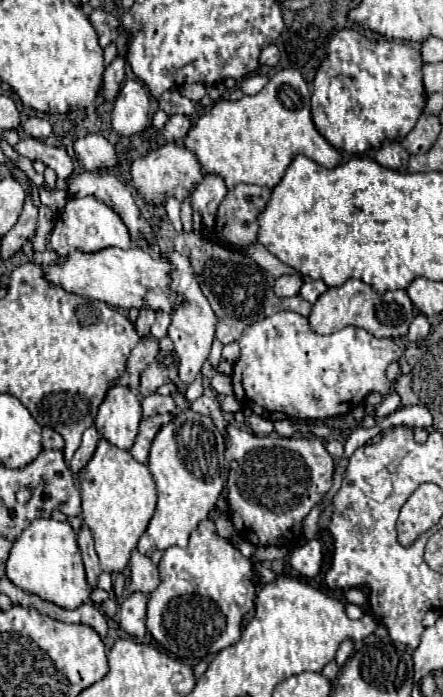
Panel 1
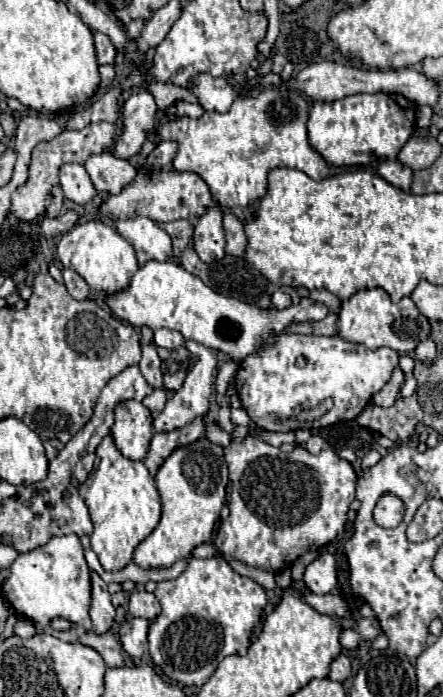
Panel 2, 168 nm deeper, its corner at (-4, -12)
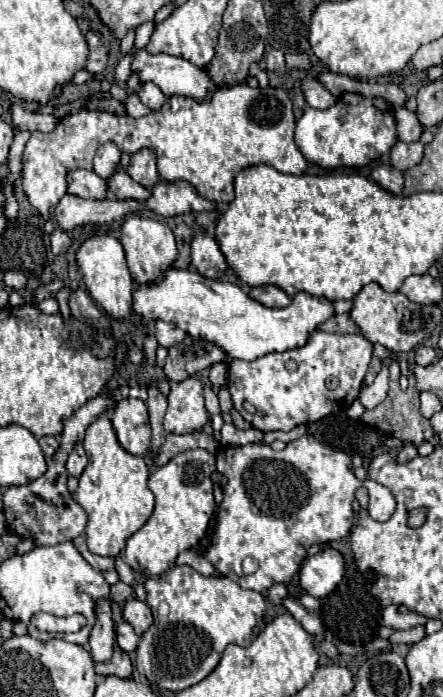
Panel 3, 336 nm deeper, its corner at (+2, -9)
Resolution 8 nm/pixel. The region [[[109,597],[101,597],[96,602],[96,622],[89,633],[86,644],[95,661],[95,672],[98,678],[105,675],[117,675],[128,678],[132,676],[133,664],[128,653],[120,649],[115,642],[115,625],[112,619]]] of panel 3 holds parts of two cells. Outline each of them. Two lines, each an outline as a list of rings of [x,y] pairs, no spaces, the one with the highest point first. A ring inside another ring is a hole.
[[[101,597],[96,602],[96,622],[89,633],[86,644],[95,662],[106,662],[112,656],[115,645],[115,625],[112,619],[111,601],[109,597]]]
[[[115,643],[112,656],[109,661],[95,662],[95,672],[98,678],[105,675],[117,675],[117,677],[128,678],[132,676],[133,664],[128,653],[120,649]]]

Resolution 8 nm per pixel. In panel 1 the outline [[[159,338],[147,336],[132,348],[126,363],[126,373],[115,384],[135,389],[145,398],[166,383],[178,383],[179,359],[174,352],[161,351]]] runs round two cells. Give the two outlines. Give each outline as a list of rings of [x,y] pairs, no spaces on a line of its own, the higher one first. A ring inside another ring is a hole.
[[[151,335],[140,339],[140,342],[132,348],[126,363],[126,373],[116,379],[115,384],[135,389],[139,385],[141,372],[156,359],[156,355],[161,351],[158,341],[159,338]]]
[[[160,351],[156,359],[141,372],[139,385],[135,388],[139,397],[145,398],[159,390],[166,383],[178,383],[179,359],[174,352]]]

